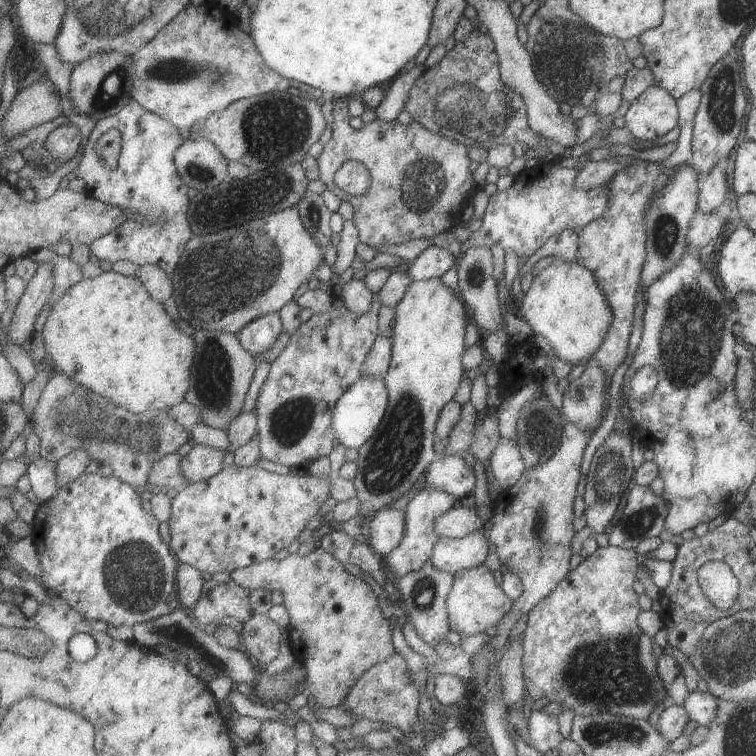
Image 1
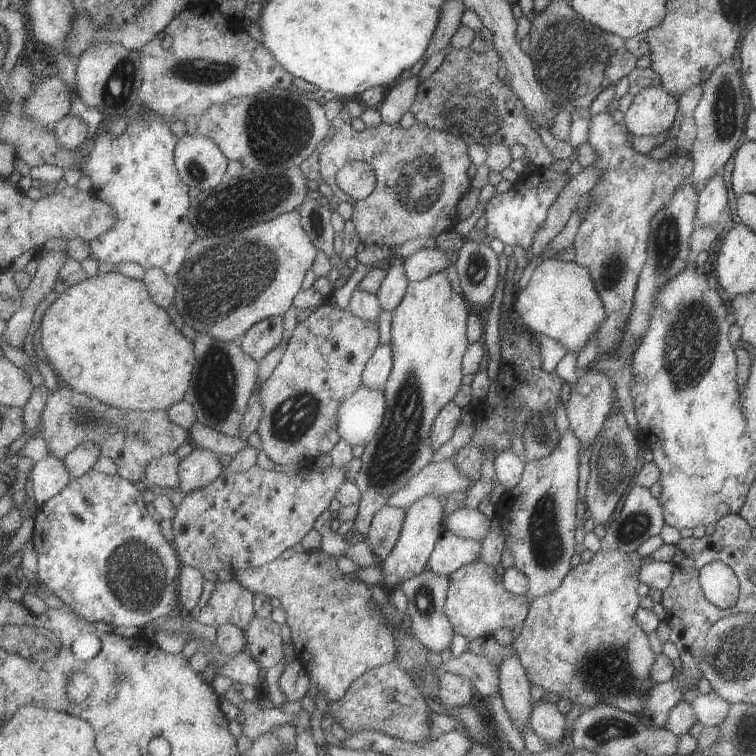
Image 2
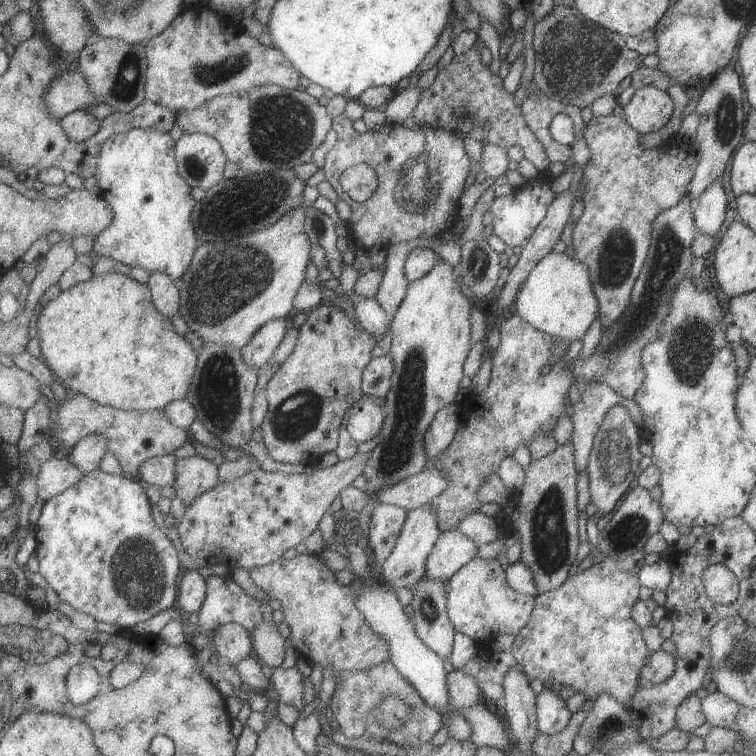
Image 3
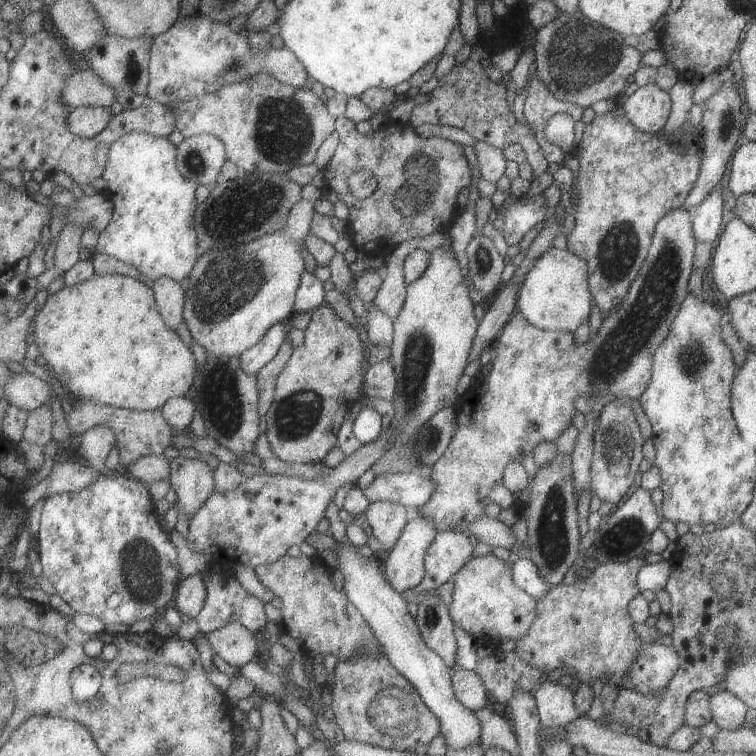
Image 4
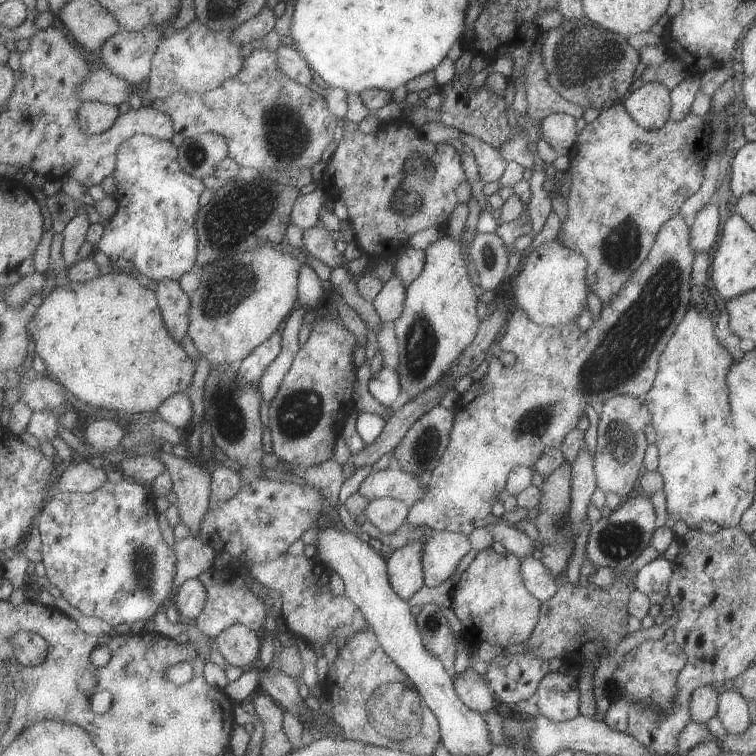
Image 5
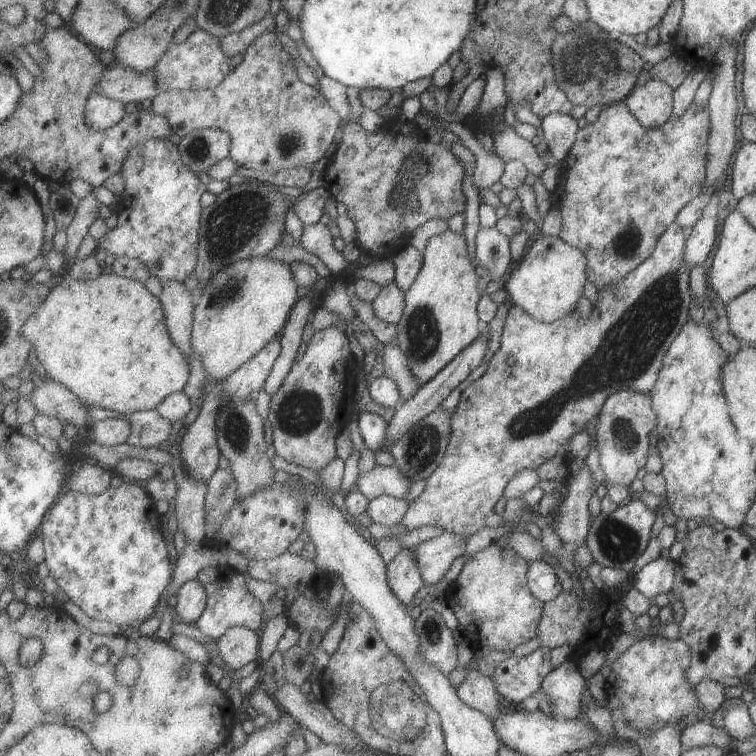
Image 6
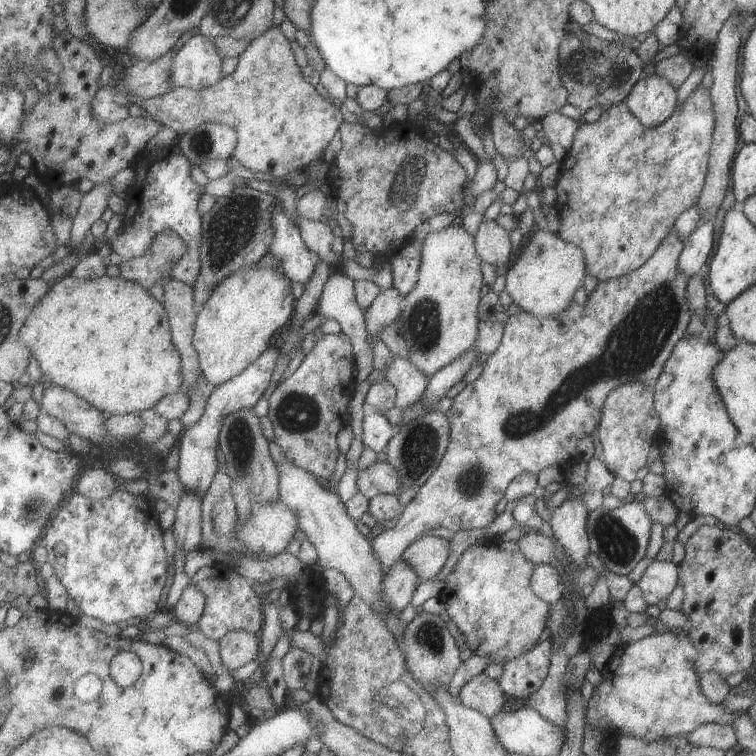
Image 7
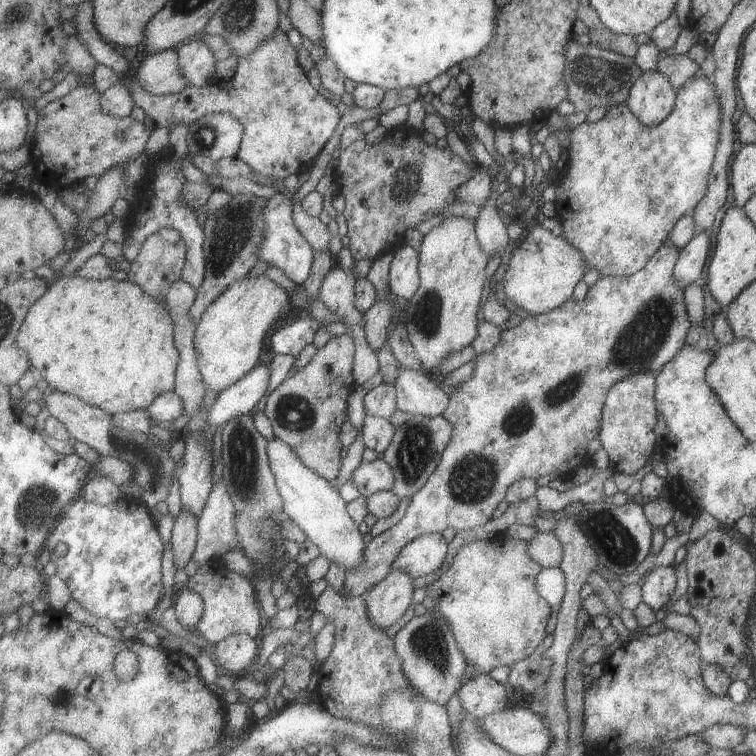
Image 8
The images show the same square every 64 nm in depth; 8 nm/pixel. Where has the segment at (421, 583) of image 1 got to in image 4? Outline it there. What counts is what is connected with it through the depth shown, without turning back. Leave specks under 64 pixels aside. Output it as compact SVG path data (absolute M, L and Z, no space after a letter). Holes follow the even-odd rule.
M423 594L418 605L416 621L425 642L440 654L451 668L458 660L458 640L455 634L456 622L450 608L447 608L438 596L427 594Z

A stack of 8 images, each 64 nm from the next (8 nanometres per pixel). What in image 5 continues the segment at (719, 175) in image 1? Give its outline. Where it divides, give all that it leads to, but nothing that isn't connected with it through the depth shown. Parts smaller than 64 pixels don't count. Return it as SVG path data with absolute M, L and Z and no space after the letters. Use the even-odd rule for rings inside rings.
M709 202L697 211L689 223L689 248L695 253L706 253L717 238L719 230L719 213L716 204Z

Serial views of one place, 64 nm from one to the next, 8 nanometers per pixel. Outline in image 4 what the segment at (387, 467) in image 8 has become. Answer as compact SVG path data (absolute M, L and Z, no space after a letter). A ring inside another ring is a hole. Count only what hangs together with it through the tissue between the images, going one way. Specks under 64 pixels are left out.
M419 471L411 473L385 473L376 477L372 483L366 489L364 489L364 493L372 503L379 501L398 502L404 504L407 508L411 508L414 511L420 506L426 505L427 502L432 499L435 492L436 483L432 480L431 476L429 479L423 478L423 476L419 474Z

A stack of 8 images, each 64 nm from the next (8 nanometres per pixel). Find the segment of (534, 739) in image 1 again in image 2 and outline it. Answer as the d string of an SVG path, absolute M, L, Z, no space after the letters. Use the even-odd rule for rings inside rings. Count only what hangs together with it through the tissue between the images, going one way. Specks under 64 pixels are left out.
M539 699L532 706L529 728L544 743L561 742L565 729L565 715L559 712L554 702Z

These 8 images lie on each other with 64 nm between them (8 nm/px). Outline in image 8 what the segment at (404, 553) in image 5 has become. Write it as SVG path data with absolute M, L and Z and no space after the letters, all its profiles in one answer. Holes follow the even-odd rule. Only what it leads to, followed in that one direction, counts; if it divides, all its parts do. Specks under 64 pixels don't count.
M391 571L375 588L364 594L369 618L381 629L397 624L413 604L413 577L405 571Z

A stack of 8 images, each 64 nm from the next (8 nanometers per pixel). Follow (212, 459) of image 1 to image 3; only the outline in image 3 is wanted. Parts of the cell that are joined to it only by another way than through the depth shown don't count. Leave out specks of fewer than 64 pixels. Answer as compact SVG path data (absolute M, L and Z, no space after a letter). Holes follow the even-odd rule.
M193 455L176 460L176 479L174 488L186 507L220 483L220 465Z

